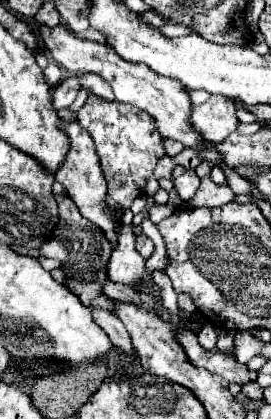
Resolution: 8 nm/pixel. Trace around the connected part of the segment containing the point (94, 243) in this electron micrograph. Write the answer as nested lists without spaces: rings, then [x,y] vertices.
[[[54,195],[56,203],[58,203],[58,225],[54,227],[52,237],[42,243],[40,253],[52,259],[60,261],[60,269],[66,275],[64,285],[68,285],[68,289],[80,297],[80,301],[86,307],[92,309],[108,309],[110,313],[114,313],[114,301],[104,295],[102,285],[108,283],[108,273],[106,273],[106,265],[110,259],[110,241],[104,235],[104,231],[100,231],[96,225],[90,223],[90,219],[82,217],[82,213],[78,211],[76,203],[72,203],[70,197],[66,195]]]

